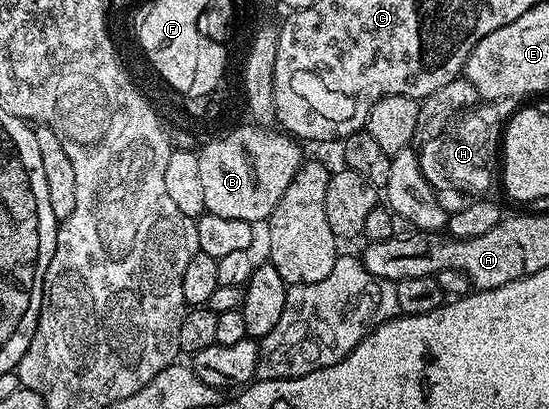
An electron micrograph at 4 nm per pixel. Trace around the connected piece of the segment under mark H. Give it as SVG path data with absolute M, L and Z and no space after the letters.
M477 93L472 101L468 101L468 104L461 105L455 115L449 116L441 129L433 133L433 137L414 137L414 139L421 139L420 143L415 145L420 170L423 171L424 178L431 183L434 189L457 189L467 192L472 197L481 197L489 193L491 186L496 186L499 173L498 153L503 139L503 117L497 114L497 109L496 104L484 100Z

